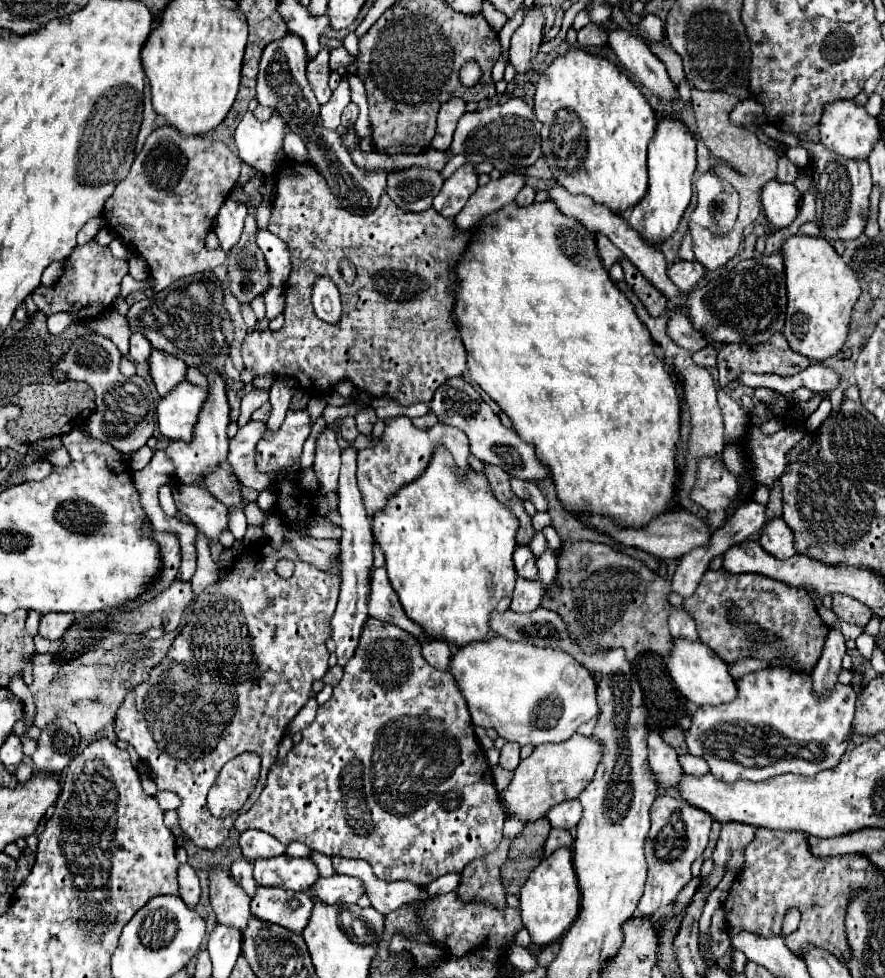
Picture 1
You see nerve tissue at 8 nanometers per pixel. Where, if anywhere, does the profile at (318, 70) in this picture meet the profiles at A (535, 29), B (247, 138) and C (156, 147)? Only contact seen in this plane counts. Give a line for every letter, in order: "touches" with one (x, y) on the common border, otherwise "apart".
A: apart
B: apart
C: apart

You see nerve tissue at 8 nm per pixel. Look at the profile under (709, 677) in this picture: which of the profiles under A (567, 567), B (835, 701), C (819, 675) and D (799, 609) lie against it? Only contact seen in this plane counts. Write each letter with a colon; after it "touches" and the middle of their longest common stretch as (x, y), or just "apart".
A: touches (671, 647)
B: touches (726, 701)
C: apart
D: touches (713, 651)

